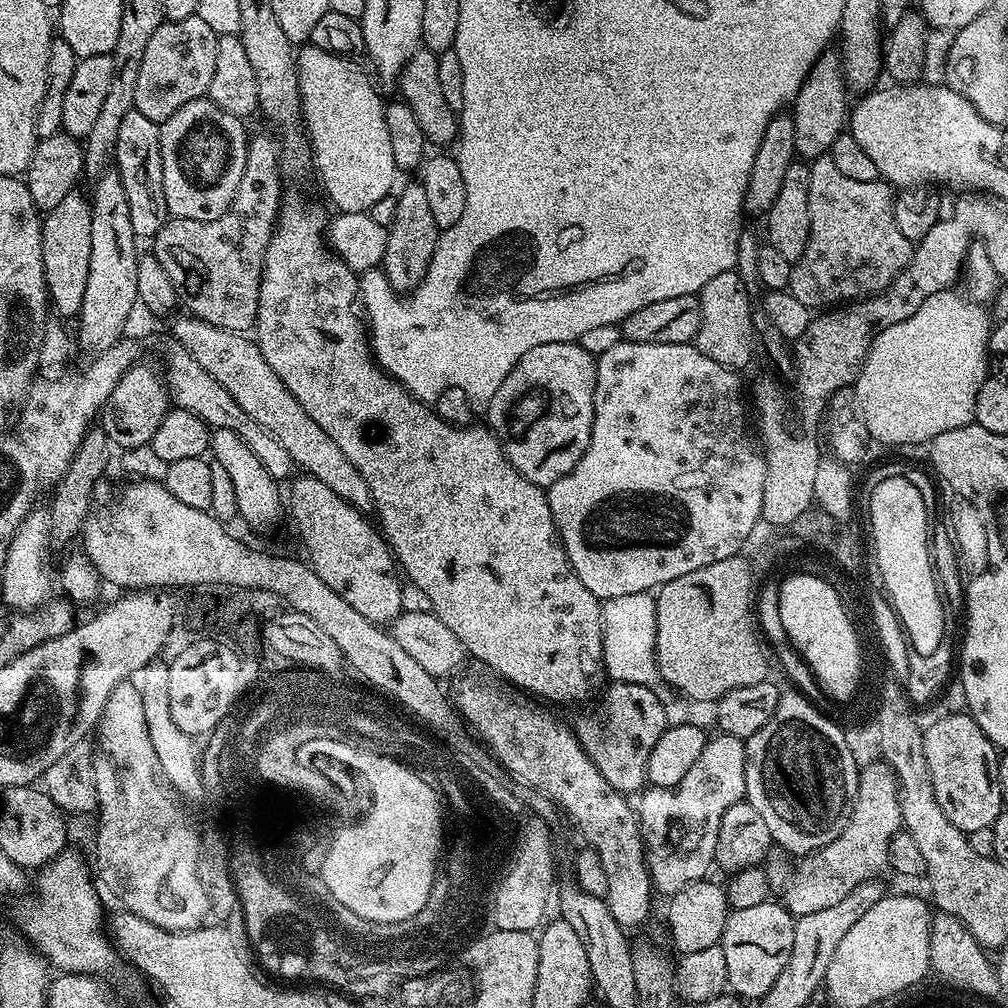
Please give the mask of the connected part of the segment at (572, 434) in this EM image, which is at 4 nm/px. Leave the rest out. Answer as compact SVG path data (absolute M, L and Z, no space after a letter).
M546 342L546 346L534 346L534 350L529 350L526 354L522 354L522 358L514 366L514 370L510 370L510 374L506 374L502 386L498 386L498 390L492 395L491 400L487 401L487 427L491 428L492 433L500 439L502 450L510 463L514 465L527 480L534 482L538 487L547 490L551 484L558 482L558 478L570 474L570 470L574 470L574 466L578 466L582 454L586 454L586 446L590 446L590 434L592 433L592 423L594 422L595 389L596 357L587 352L578 342L573 342L571 344L567 344L566 342Z

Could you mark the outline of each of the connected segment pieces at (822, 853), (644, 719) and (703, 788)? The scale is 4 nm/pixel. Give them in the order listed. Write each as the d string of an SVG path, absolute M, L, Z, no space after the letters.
M883 762L863 765L854 810L850 822L842 826L842 834L838 834L834 842L826 842L826 846L807 852L791 865L788 881L782 889L785 910L793 917L826 910L826 906L842 902L854 886L879 877L880 867L883 869L888 862L890 842L901 828L900 787L896 784L894 770Z
M609 683L603 689L599 699L595 701L597 704L593 708L586 709L577 718L576 724L574 723L574 731L577 738L580 739L580 747L584 748L590 762L594 764L598 774L602 776L613 793L636 791L639 793L645 787L650 754L654 750L654 746L658 746L665 728L669 727L668 712L664 709L663 702L652 691L653 689L645 684Z
M716 734L713 740L711 737L705 743L702 754L694 762L694 766L690 766L686 778L682 778L682 782L678 782L676 788L649 787L639 797L639 799L641 798L640 840L644 843L642 863L647 869L650 883L657 893L671 894L677 892L682 886L686 886L691 880L701 879L702 872L699 872L700 856L696 851L703 844L705 847L706 841L713 835L714 829L718 826L722 814L726 814L726 810L730 810L730 806L741 803L745 799L746 750L744 745L745 741L733 736Z

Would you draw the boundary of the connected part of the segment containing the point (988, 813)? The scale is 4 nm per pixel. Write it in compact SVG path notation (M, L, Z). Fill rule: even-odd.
M963 711L944 716L923 729L926 766L930 766L930 778L934 782L934 796L942 814L964 833L991 828L994 818L1005 807L1002 798L998 770L998 749L982 734L978 722Z

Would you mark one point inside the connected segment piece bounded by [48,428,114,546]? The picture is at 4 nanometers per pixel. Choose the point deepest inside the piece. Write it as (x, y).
(71, 504)

